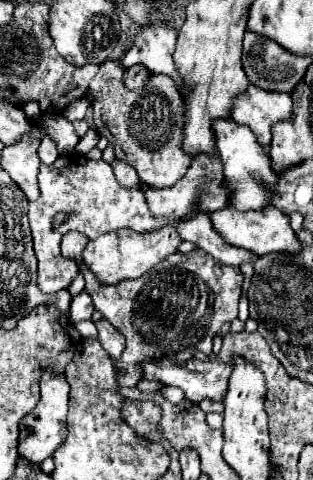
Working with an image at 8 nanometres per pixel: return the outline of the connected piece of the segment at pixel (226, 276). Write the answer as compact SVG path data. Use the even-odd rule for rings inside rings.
M70 231L62 237L62 255L80 267L80 273L86 279L86 291L94 299L94 307L102 307L104 317L126 337L126 349L120 357L120 365L126 369L146 357L158 357L160 353L164 355L170 351L176 351L178 355L194 355L194 351L210 353L212 339L222 323L238 317L238 301L244 283L240 267L222 265L206 251L194 249L186 255L170 255L138 279L102 285L82 259L86 245L88 237Z

